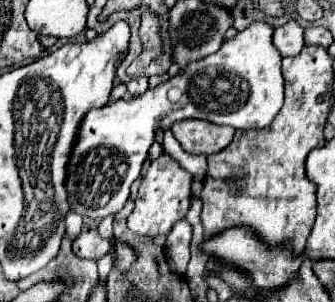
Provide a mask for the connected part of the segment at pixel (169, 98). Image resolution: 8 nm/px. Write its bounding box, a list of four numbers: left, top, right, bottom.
[64,22,284,222]

